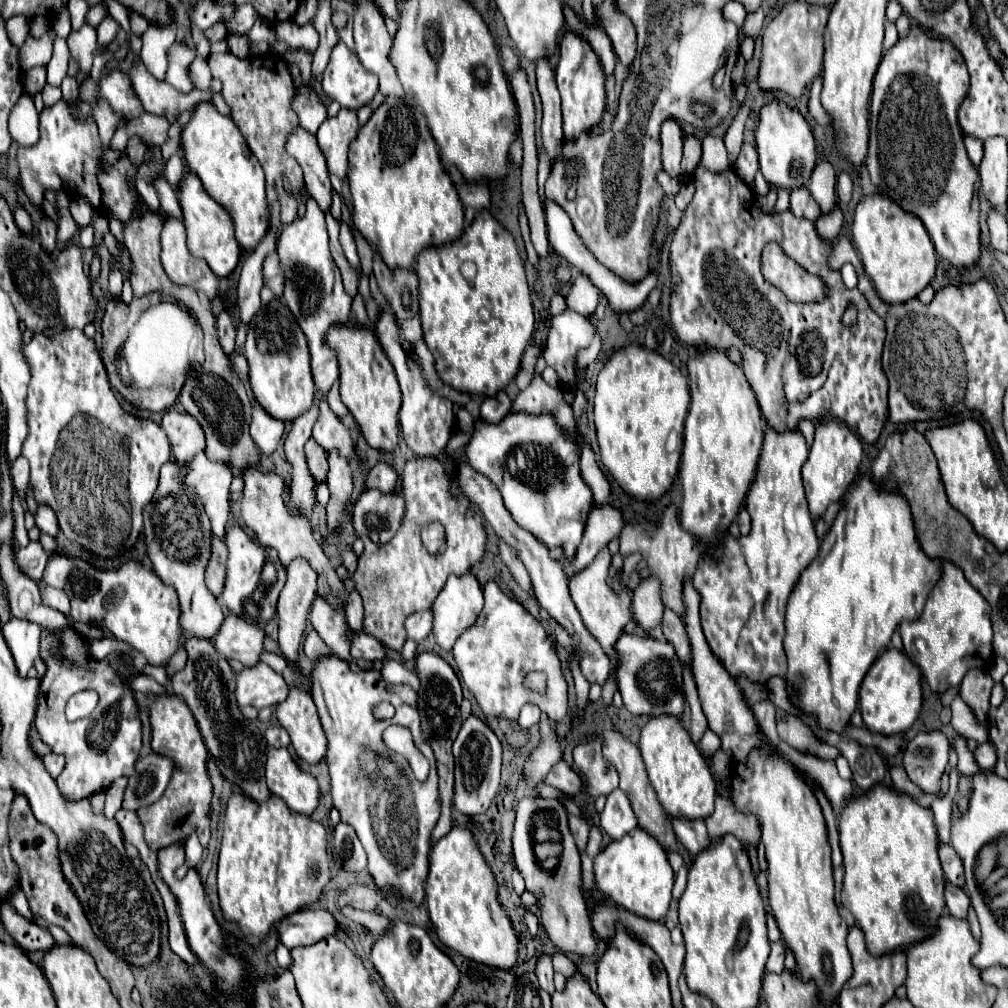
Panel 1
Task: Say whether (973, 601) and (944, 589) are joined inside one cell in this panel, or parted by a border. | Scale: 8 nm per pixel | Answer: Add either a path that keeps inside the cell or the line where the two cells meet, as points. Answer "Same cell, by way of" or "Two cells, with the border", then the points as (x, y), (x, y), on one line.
Same cell, by way of (961, 599)

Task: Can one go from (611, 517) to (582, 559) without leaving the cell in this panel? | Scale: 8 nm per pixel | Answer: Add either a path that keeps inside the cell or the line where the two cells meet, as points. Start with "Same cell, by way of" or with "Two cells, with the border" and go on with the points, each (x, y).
Same cell, by way of (588, 555)

